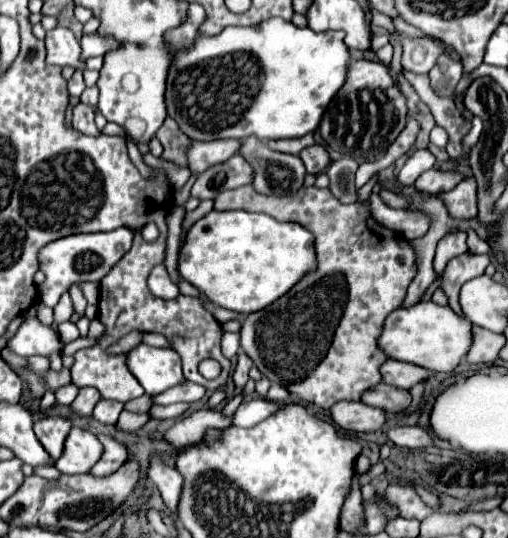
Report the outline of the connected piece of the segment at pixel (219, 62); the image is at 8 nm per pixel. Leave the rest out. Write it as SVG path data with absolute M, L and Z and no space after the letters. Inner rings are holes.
M282 18L264 20L258 26L228 26L218 36L198 34L190 48L178 48L166 42L172 54L166 82L166 108L168 116L176 120L182 132L196 142L210 142L218 138L244 140L256 136L258 140L300 138L318 128L318 120L334 92L346 80L350 54L342 42L342 32L314 32L308 26L298 28Z

